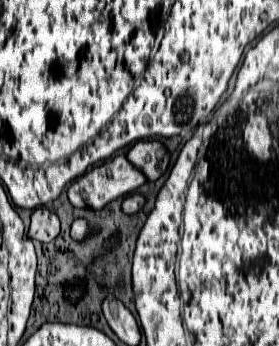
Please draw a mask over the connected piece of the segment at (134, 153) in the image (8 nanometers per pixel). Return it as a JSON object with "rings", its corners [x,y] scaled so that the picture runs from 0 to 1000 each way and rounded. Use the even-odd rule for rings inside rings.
{"rings":[[[495,408],[466,425],[459,460],[495,488],[509,488],[538,523],[559,523],[602,488],[602,471],[609,471],[602,442],[588,454],[566,454],[573,431],[581,431],[573,408]]]}

